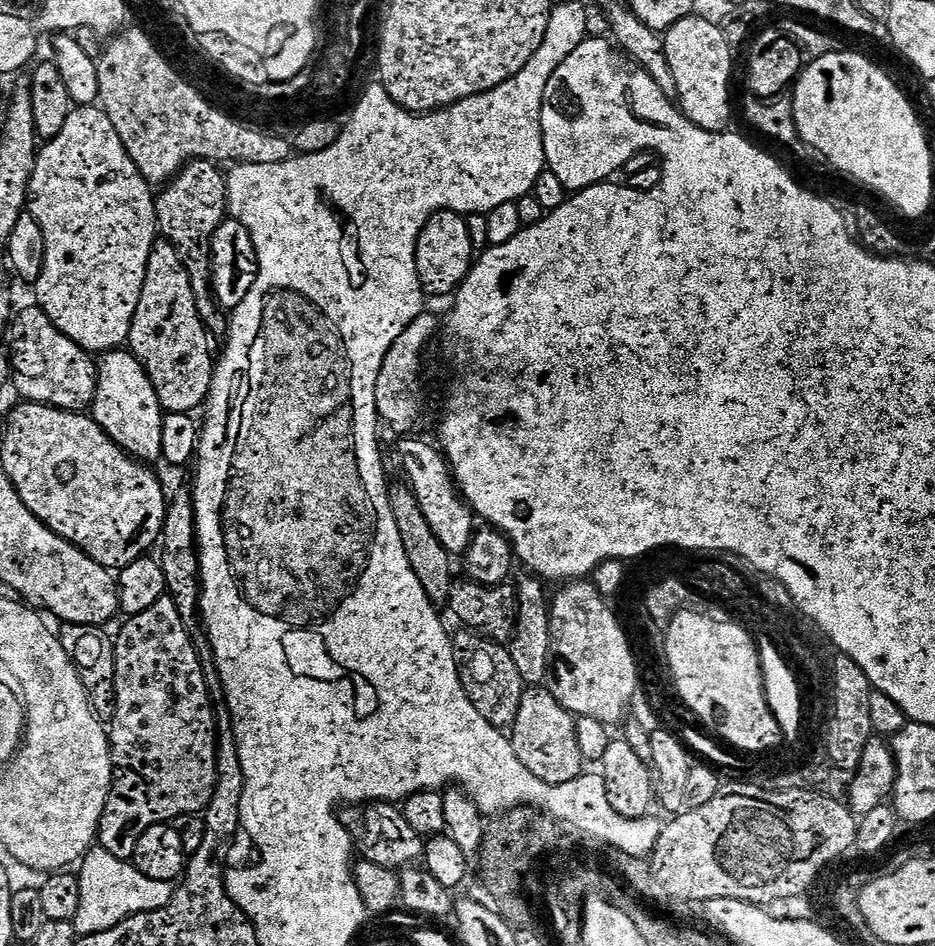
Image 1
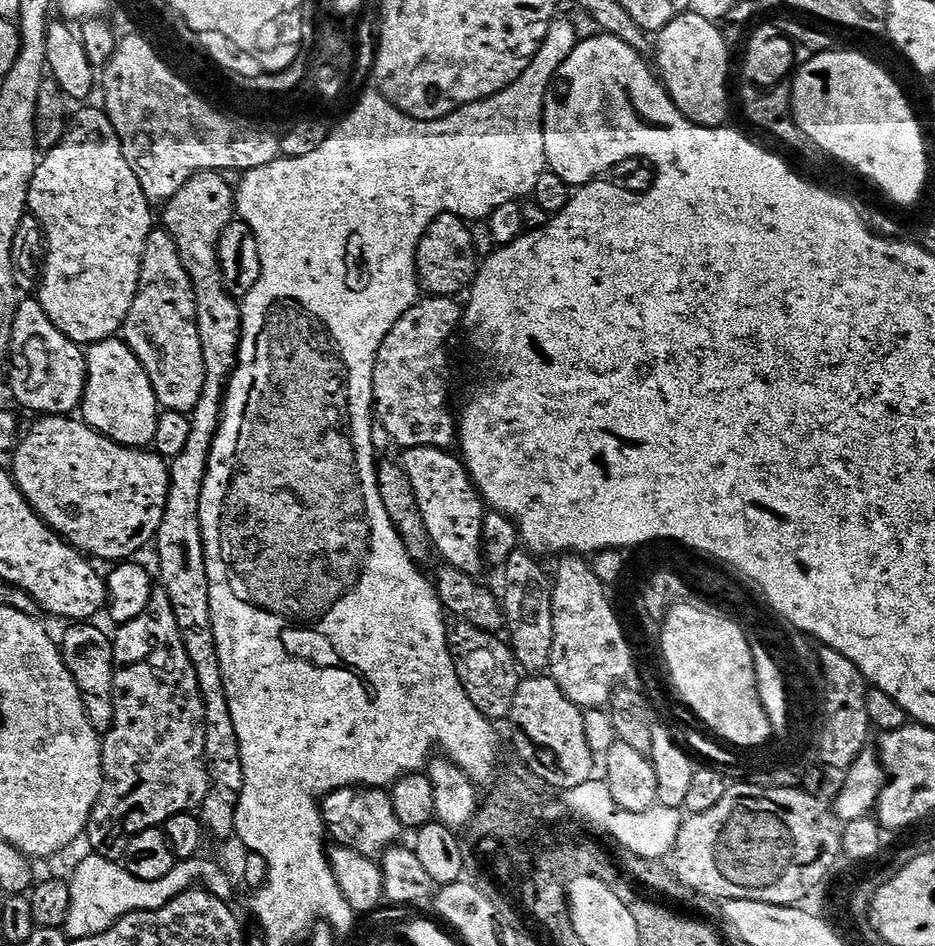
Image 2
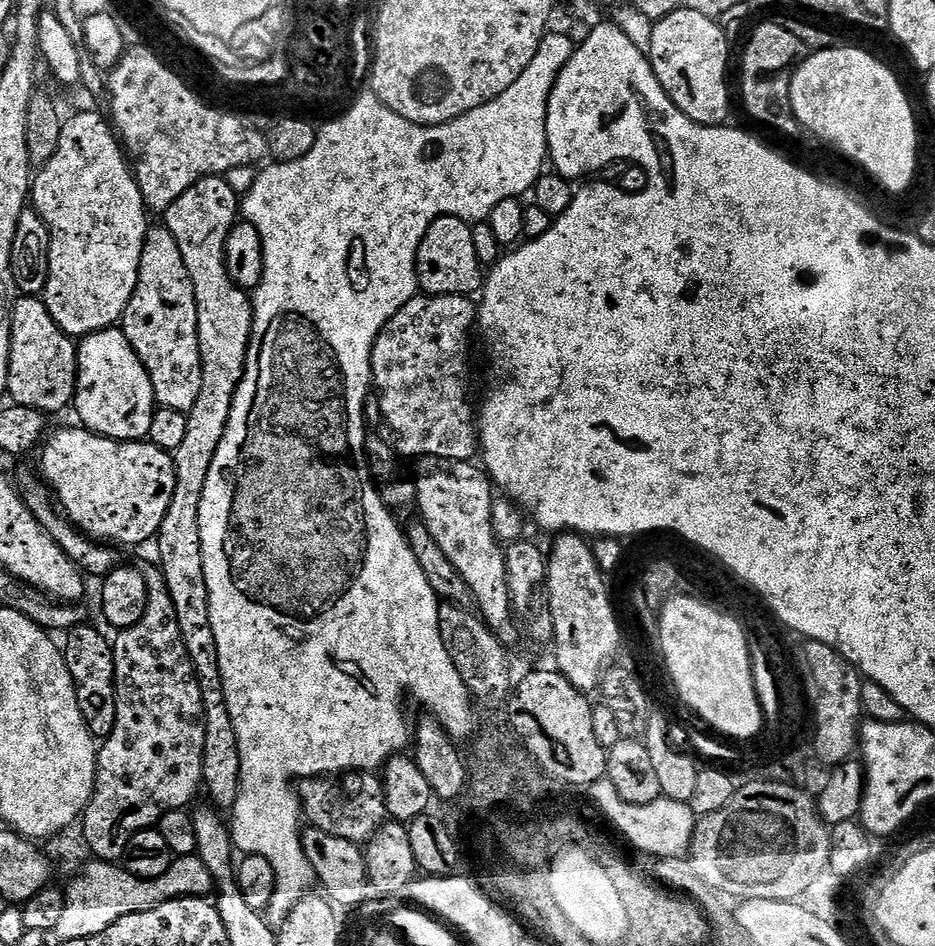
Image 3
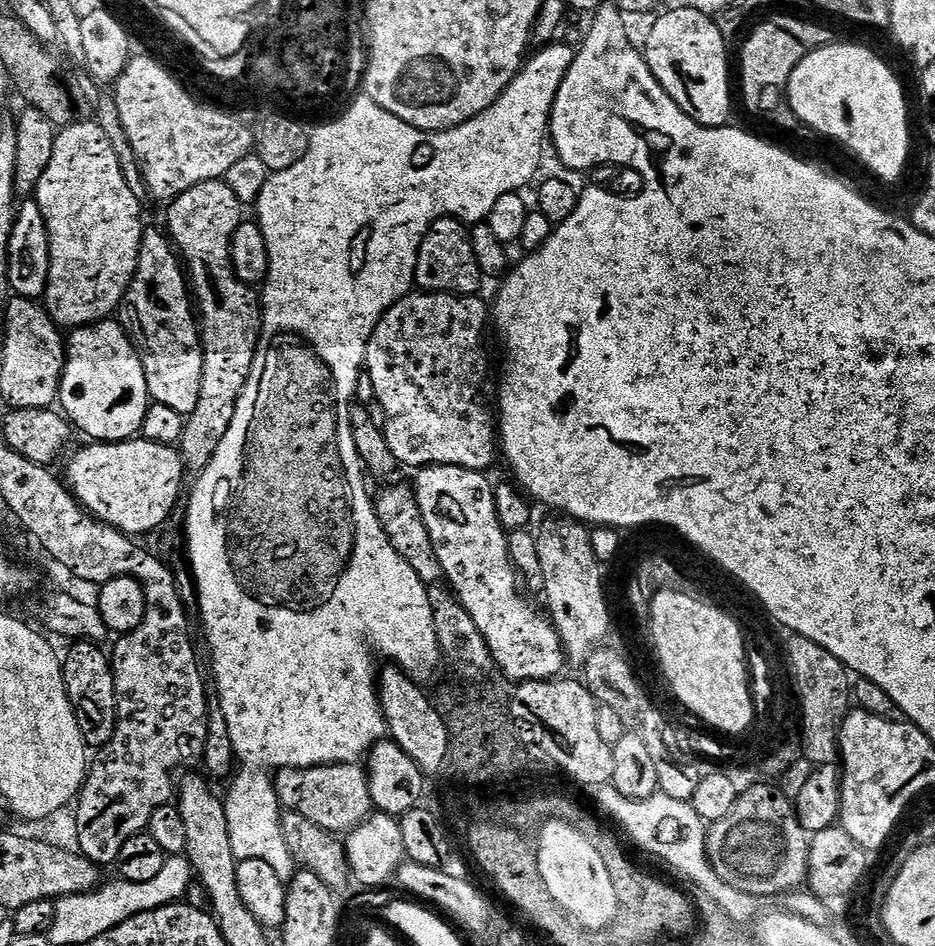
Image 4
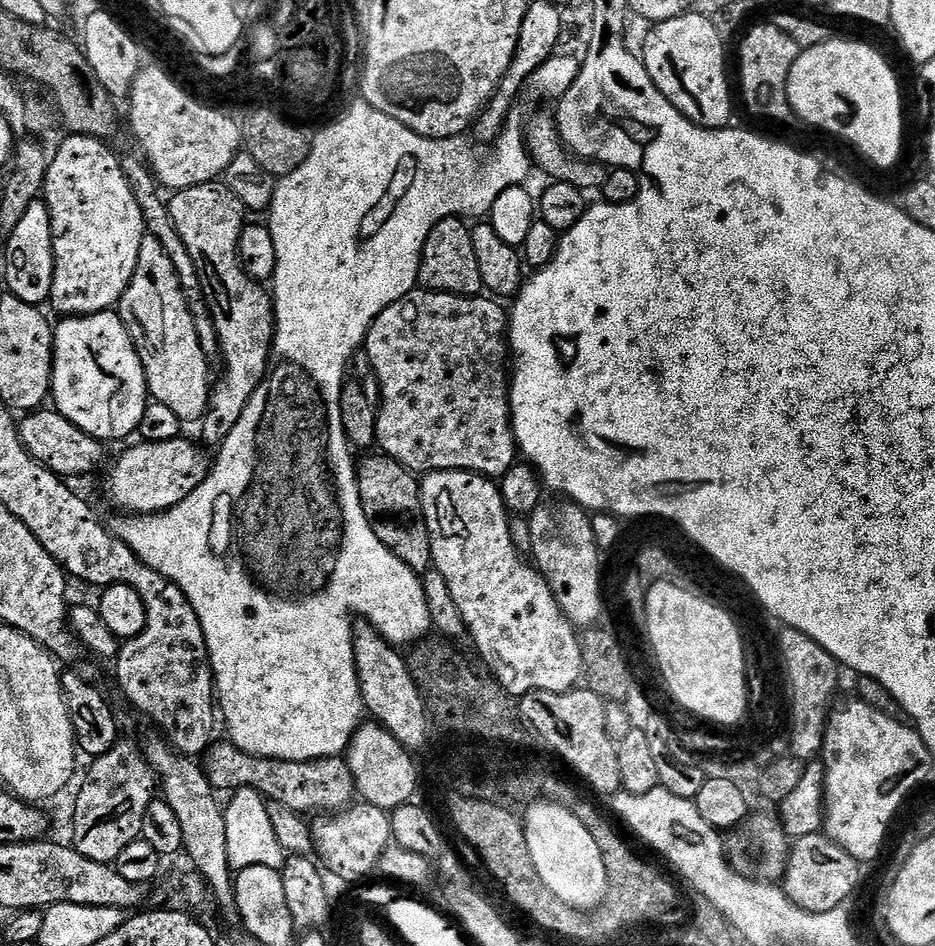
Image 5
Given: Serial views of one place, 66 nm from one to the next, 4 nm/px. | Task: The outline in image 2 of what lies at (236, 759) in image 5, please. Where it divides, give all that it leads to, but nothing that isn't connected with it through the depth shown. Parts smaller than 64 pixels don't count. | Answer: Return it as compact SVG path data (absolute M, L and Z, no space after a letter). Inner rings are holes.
M339 788L328 793L322 800L322 811L327 833L337 845L358 854L373 858L383 857L397 843L402 833L398 814L394 812L391 795L382 788Z

